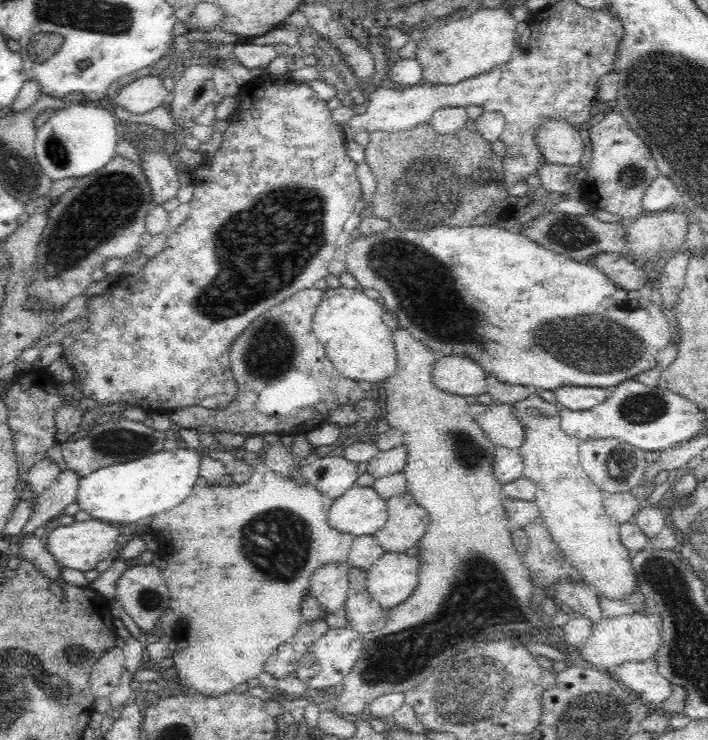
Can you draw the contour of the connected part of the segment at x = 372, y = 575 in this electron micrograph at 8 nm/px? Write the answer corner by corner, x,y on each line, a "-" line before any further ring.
388,552
367,568
366,576
368,594
388,612
418,586
419,561
404,553

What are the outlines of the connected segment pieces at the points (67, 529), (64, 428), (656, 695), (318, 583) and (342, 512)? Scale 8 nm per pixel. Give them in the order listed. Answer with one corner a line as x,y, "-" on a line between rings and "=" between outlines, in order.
95,519
70,524
70,526
60,526
49,534
45,548
59,565
86,572
86,570
95,569
99,562
113,556
114,552
120,548
117,540
122,534
121,527
105,524
=
84,397
79,400
77,406
72,406
70,403
64,402
59,408
59,413
54,416
54,425
56,425
56,442
61,443
68,441
68,438
80,430
82,424
83,412
94,410
100,405
92,399
=
654,659
628,661
615,668
618,678
647,706
658,706
672,692
672,684
660,673
=
331,563
313,572
309,594
320,603
324,613
333,613
344,607
349,591
349,568
346,563
=
358,485
336,498
327,516
331,528
352,534
355,538
373,535
388,521
386,501
374,488

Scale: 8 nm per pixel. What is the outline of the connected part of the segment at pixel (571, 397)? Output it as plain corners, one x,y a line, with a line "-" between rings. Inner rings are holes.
566,385
556,388
554,394
560,408
570,410
588,410
601,402
609,395
608,389
598,387
577,387

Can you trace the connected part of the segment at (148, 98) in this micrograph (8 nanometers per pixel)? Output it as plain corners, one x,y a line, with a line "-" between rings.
157,72
123,86
114,100
117,107
126,109
131,116
161,108
166,96
168,91
163,85
161,72

